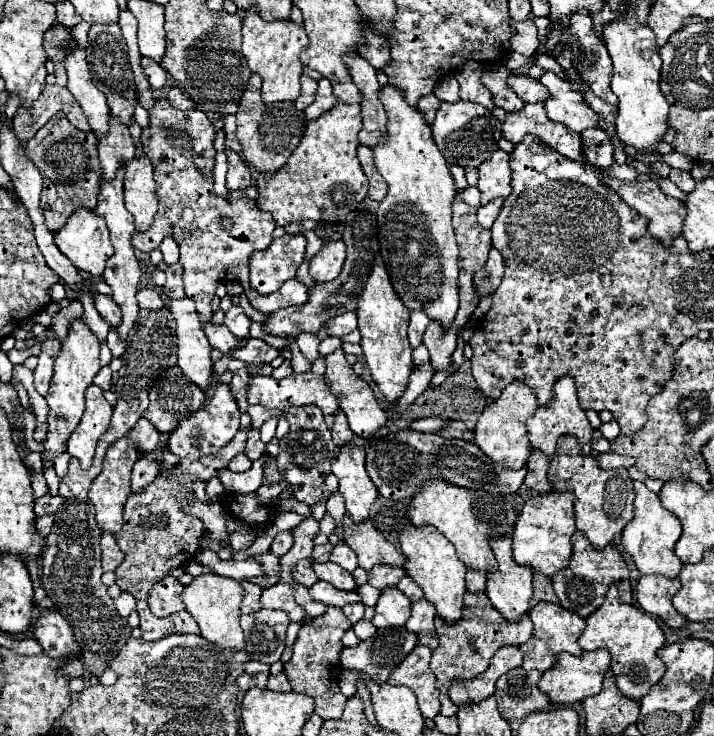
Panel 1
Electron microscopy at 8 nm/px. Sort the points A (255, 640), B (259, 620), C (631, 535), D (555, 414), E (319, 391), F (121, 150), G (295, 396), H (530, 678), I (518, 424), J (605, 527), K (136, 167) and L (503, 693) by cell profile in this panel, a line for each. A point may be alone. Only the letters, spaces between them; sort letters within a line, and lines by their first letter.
A B
C
D
E G
F
H L
I
J
K

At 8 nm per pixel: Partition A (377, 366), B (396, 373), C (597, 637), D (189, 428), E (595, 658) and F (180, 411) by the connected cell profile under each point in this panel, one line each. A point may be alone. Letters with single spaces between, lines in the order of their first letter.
A B
C
D
E
F

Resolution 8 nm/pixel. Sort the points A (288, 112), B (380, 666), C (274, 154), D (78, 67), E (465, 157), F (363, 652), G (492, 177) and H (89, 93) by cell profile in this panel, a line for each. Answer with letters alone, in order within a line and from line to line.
A C
B F
D H
E
G

